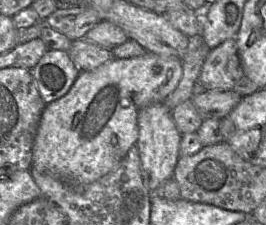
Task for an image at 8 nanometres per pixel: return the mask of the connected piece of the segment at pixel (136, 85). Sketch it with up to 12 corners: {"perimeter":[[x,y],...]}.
{"perimeter":[[152,52],[81,71],[46,104],[31,169],[107,175],[177,87]]}

